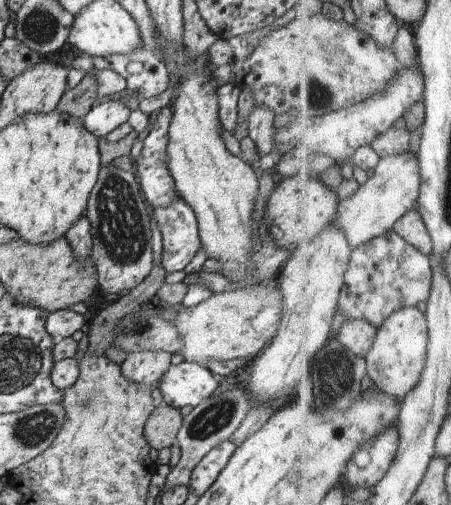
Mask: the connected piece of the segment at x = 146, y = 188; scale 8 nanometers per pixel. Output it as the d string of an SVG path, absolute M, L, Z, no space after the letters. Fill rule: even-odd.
M171 106L163 107L162 110L157 110L157 118L149 115L149 126L146 132L142 135L144 146L141 155L135 161L135 174L140 182L142 195L148 202L150 208L169 207L173 198L177 194L174 186L173 178L168 170L166 147L169 143L168 131L172 120L173 110Z

